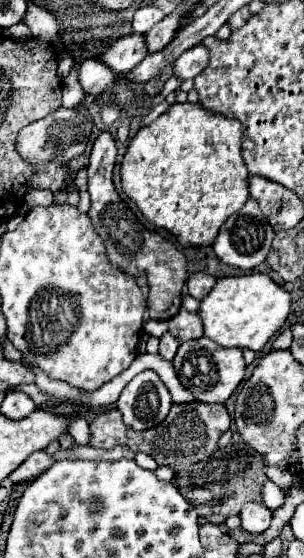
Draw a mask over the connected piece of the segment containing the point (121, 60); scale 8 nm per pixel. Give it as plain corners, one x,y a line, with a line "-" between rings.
129,34
119,38
103,56
101,60
117,74
129,72
147,56
147,42
143,34

